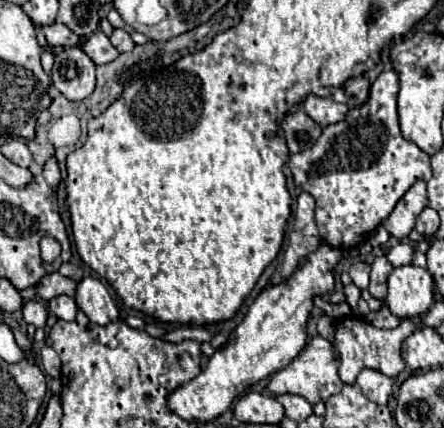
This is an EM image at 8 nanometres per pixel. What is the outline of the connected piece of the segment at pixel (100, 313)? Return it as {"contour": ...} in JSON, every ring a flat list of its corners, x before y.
{"contour":[[83,277,77,283,75,303,93,323,111,323,111,319,119,319,119,311,109,291,95,277]]}

